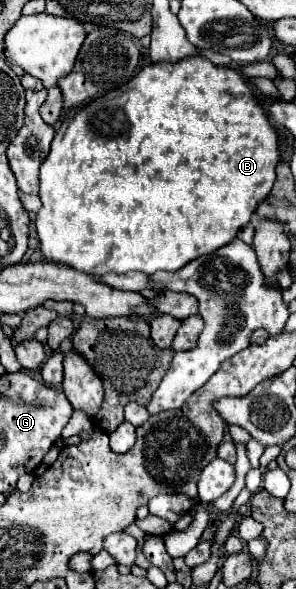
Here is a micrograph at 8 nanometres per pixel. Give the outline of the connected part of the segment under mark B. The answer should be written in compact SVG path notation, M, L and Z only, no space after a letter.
M192 57L180 59L178 63L152 63L140 69L140 73L128 81L120 91L108 93L98 97L82 107L72 117L62 115L62 127L56 131L52 141L52 149L46 161L40 167L40 199L42 207L36 213L36 231L42 245L42 255L46 261L54 261L60 265L68 265L76 271L102 277L108 273L128 273L128 271L142 271L142 273L156 273L156 271L178 271L186 263L210 255L220 245L230 243L238 229L246 227L256 205L270 193L274 179L276 179L276 163L280 157L278 149L278 133L274 125L264 115L250 83L230 67L218 67L210 63L206 57Z

